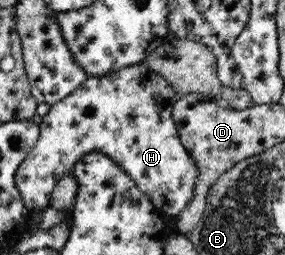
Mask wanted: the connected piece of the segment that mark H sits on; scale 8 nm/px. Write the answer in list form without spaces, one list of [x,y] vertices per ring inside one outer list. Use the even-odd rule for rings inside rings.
[[[144,61],[110,73],[89,76],[69,97],[51,106],[50,112],[39,125],[38,142],[28,158],[19,166],[16,184],[26,207],[32,211],[47,208],[56,183],[70,176],[84,155],[99,152],[120,165],[120,168],[136,181],[138,188],[152,198],[152,202],[163,215],[176,217],[182,213],[196,195],[200,169],[196,159],[182,144],[180,133],[173,121],[173,108],[180,97],[176,86],[172,86],[164,76],[149,69]]]

